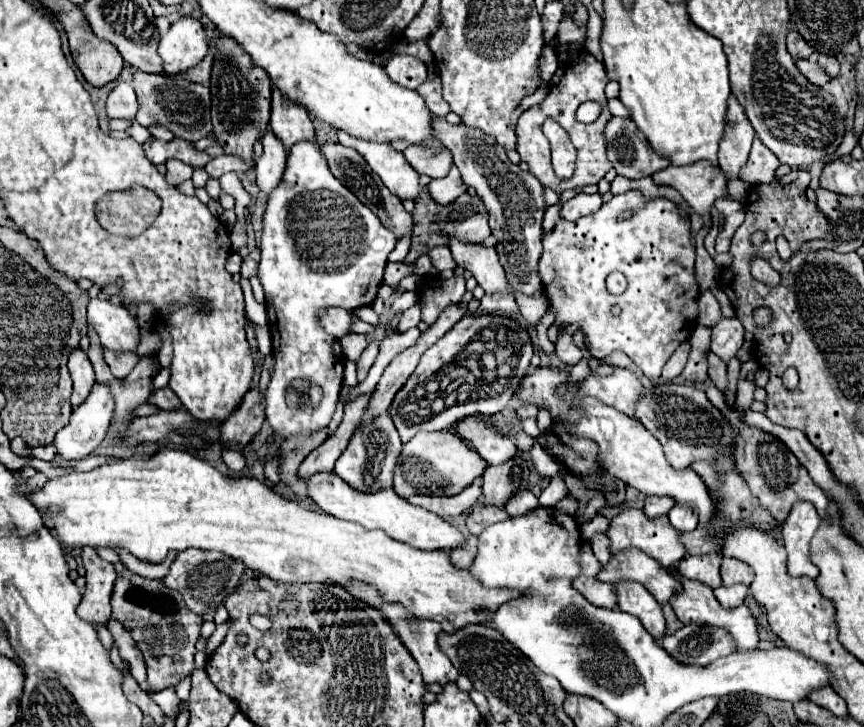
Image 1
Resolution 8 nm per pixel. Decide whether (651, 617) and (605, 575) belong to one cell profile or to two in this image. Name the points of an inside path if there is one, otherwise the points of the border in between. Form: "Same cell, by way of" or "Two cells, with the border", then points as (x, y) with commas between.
Two cells, with the border (613, 584), (623, 582), (641, 583), (661, 604)

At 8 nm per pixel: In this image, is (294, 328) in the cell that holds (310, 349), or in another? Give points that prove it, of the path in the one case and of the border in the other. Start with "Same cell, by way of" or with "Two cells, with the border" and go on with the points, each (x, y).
Same cell, by way of (295, 342)

